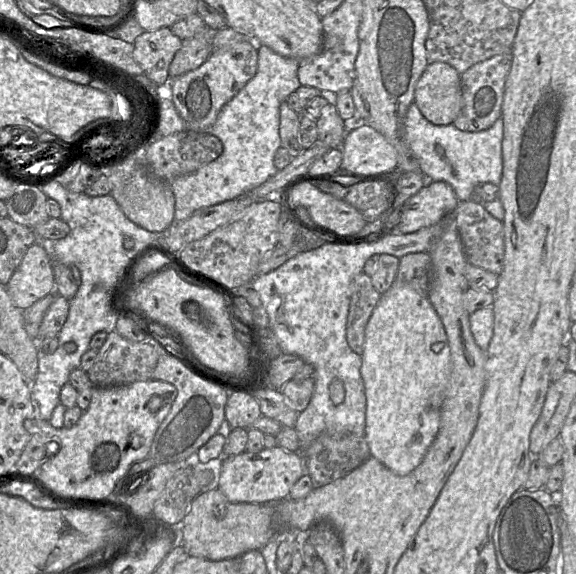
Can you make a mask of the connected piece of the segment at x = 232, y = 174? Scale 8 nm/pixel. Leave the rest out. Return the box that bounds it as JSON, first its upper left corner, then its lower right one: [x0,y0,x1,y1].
[169,45,301,223]

